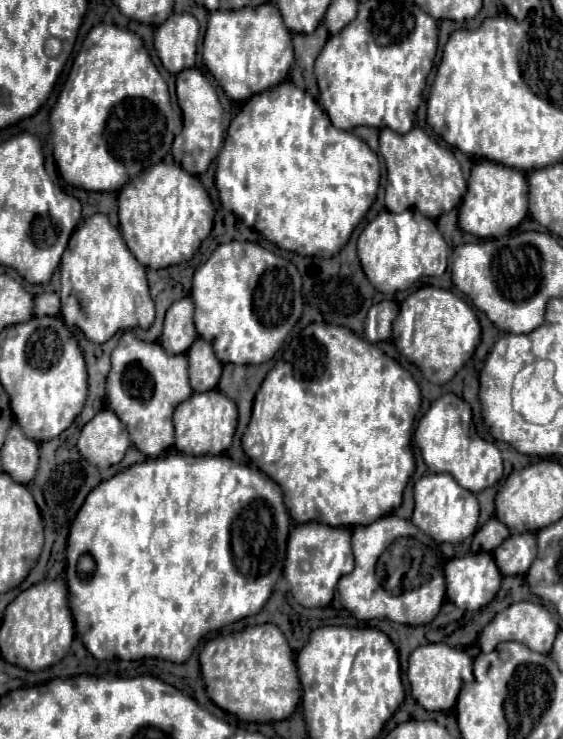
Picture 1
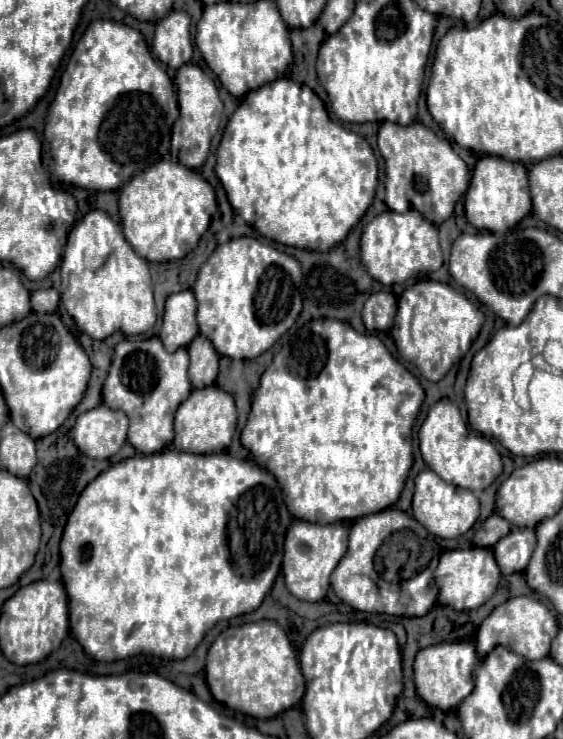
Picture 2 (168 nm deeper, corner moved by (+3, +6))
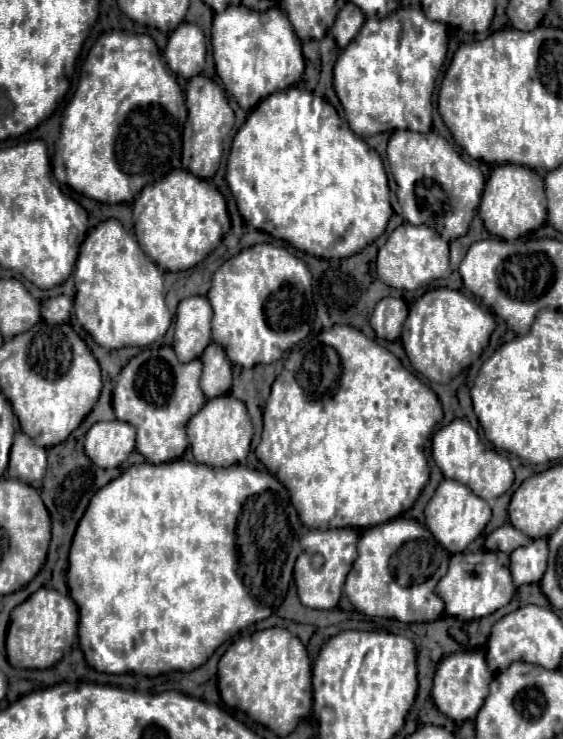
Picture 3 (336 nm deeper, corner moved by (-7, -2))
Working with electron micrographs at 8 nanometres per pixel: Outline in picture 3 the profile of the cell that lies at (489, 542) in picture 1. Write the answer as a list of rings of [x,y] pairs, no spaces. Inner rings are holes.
[[[504,524],[500,528],[496,528],[492,534],[488,534],[486,538],[486,550],[492,550],[492,552],[506,552],[510,554],[514,548],[520,548],[520,546],[526,546],[530,544],[530,536],[518,532],[512,524]]]

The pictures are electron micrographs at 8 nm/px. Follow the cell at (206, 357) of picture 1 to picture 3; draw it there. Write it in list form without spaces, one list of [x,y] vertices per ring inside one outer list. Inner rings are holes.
[[[212,342],[202,354],[202,364],[204,372],[200,378],[200,388],[208,398],[222,396],[230,390],[232,386],[232,364],[226,358],[226,352],[220,344]]]

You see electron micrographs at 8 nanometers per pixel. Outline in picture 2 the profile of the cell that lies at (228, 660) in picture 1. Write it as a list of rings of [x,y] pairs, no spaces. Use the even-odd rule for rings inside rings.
[[[274,620],[224,630],[208,648],[206,682],[218,702],[254,718],[274,718],[296,706],[306,690],[296,652],[286,632]]]

